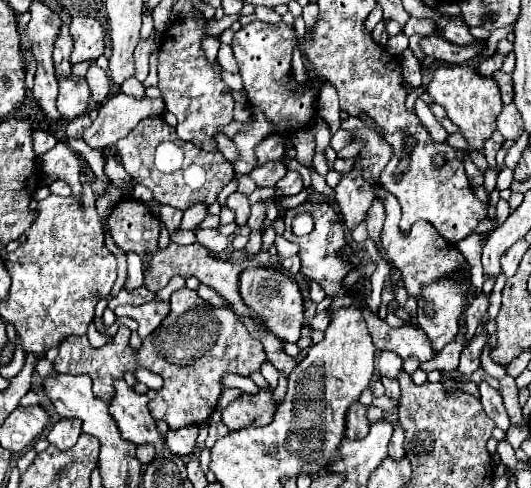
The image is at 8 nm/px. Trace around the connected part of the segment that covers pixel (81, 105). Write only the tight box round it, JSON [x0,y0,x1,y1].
[57,75,89,119]

